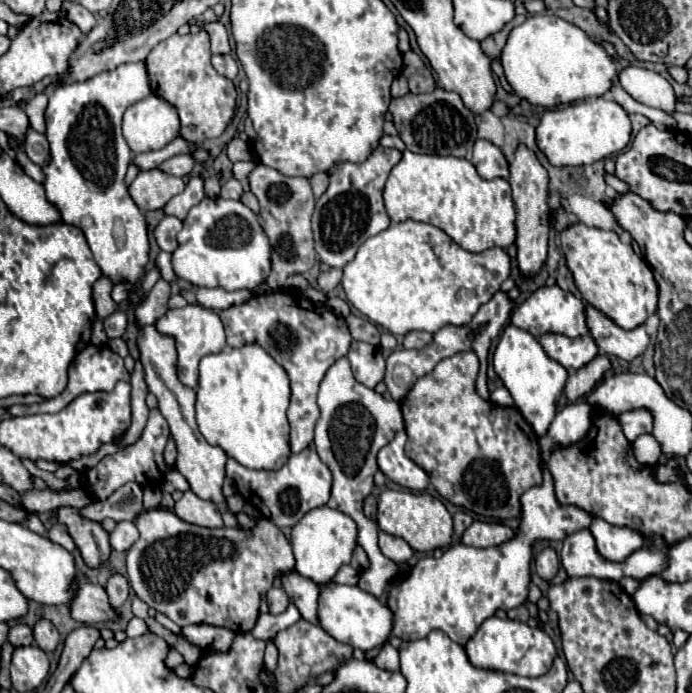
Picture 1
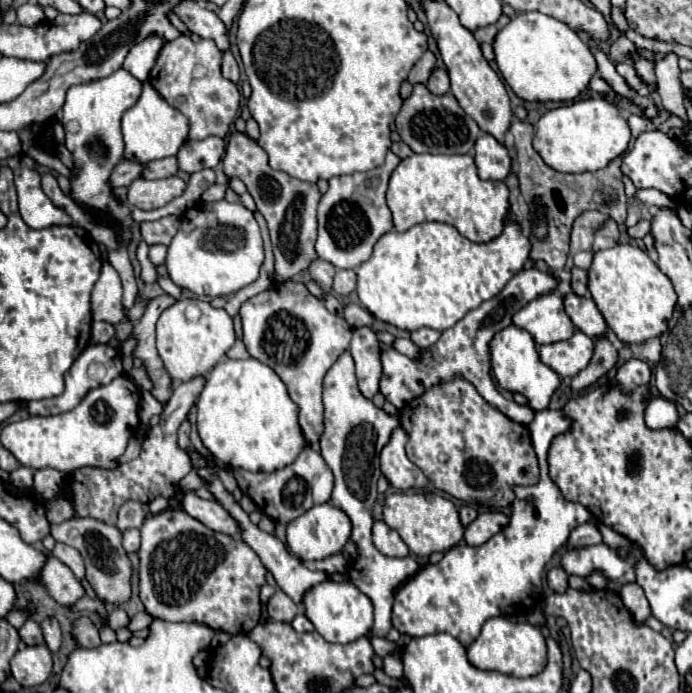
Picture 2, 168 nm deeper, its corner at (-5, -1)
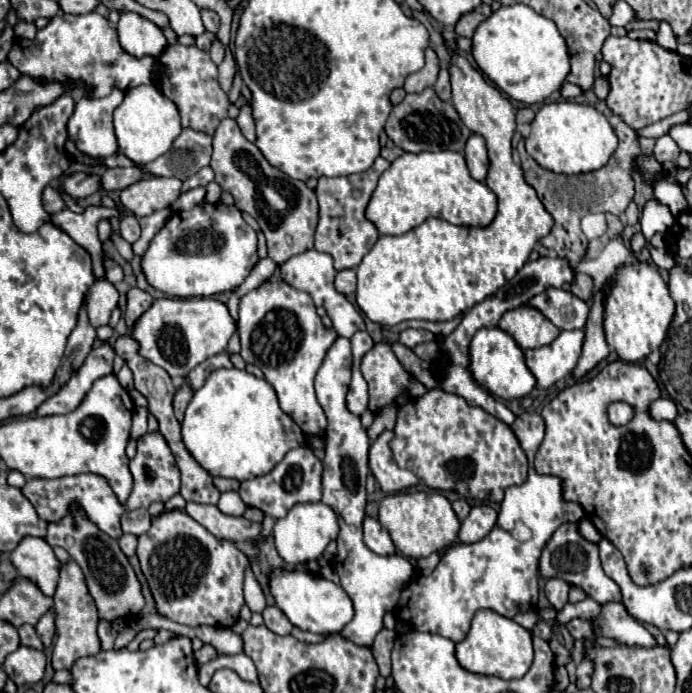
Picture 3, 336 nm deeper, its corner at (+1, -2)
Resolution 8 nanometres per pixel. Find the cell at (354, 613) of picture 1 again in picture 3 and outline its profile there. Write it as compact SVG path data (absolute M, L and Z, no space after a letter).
M274 567L268 573L268 587L274 597L276 607L288 617L288 621L294 627L300 627L304 631L324 633L324 635L340 633L340 629L354 617L352 601L346 595L346 591L340 585L336 585L320 575L314 575L310 571Z

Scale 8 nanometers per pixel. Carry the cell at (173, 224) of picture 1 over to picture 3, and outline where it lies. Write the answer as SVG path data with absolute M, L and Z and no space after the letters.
M126 215L120 219L120 235L128 243L134 243L140 237L140 225L138 225L138 219L134 215Z

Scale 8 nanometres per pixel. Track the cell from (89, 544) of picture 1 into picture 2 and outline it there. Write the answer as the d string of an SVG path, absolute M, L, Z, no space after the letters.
M72 518L60 524L52 524L52 538L56 542L64 542L68 546L74 546L86 564L86 580L94 586L100 600L122 604L130 598L130 576L132 576L132 564L122 548L122 534L116 526L110 526L96 518Z

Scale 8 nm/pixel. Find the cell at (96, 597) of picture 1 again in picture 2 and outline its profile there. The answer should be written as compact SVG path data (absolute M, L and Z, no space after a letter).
M48 554L48 562L42 570L42 584L48 588L48 594L66 608L74 606L86 594L74 572L52 554Z

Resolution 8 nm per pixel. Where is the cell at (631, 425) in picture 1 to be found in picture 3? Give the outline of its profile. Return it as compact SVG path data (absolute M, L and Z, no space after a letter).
M658 399L650 405L650 415L654 419L666 419L666 421L674 421L676 419L676 403L672 403L672 399Z

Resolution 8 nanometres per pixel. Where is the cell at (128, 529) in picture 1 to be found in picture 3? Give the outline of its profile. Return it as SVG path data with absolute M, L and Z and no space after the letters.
M122 535L118 539L118 543L120 543L120 549L124 551L126 557L136 555L136 545L138 545L138 537L136 535Z

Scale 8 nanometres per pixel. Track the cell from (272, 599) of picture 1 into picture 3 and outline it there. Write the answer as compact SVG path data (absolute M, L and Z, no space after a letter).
M266 607L262 611L262 617L264 617L264 625L270 631L274 631L276 635L290 635L290 631L294 627L278 607Z

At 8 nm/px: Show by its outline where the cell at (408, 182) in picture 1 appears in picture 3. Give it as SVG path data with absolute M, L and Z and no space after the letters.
M422 151L422 153L404 153L400 155L382 175L378 187L374 189L368 207L366 219L372 221L380 235L404 235L406 231L418 227L428 217L440 217L454 225L488 225L496 215L496 195L488 189L486 183L480 183L470 177L464 155L456 151Z

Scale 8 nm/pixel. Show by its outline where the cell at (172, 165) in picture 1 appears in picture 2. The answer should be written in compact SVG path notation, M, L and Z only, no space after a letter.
M170 156L170 158L160 158L154 162L148 162L142 178L154 180L154 178L168 178L168 176L176 176L176 174L178 174L178 158Z

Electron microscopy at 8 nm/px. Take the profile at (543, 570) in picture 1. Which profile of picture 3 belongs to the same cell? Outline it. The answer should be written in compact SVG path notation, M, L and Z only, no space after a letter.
M562 579L546 581L546 597L554 609L562 609L568 603L568 589L570 589L570 585Z

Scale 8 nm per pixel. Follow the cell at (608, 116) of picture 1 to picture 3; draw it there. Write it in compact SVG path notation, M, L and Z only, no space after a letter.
M574 101L546 103L532 121L530 137L526 139L528 155L548 171L554 173L588 173L604 167L616 151L618 139L606 117L592 105Z

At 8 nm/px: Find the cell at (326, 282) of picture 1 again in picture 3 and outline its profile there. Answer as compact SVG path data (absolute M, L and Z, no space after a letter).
M354 269L338 271L334 285L336 285L336 291L340 291L342 295L354 293L354 291L356 291L356 271L354 271Z

